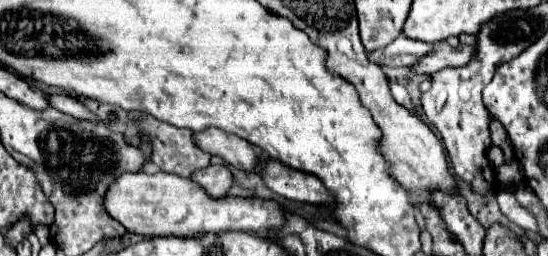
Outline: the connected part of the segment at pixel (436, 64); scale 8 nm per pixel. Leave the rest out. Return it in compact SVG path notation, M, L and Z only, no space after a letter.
M440 41L434 43L432 53L428 53L416 65L412 65L412 71L418 75L432 75L446 67L462 67L474 57L474 51L476 51L474 45L450 47L446 41Z

